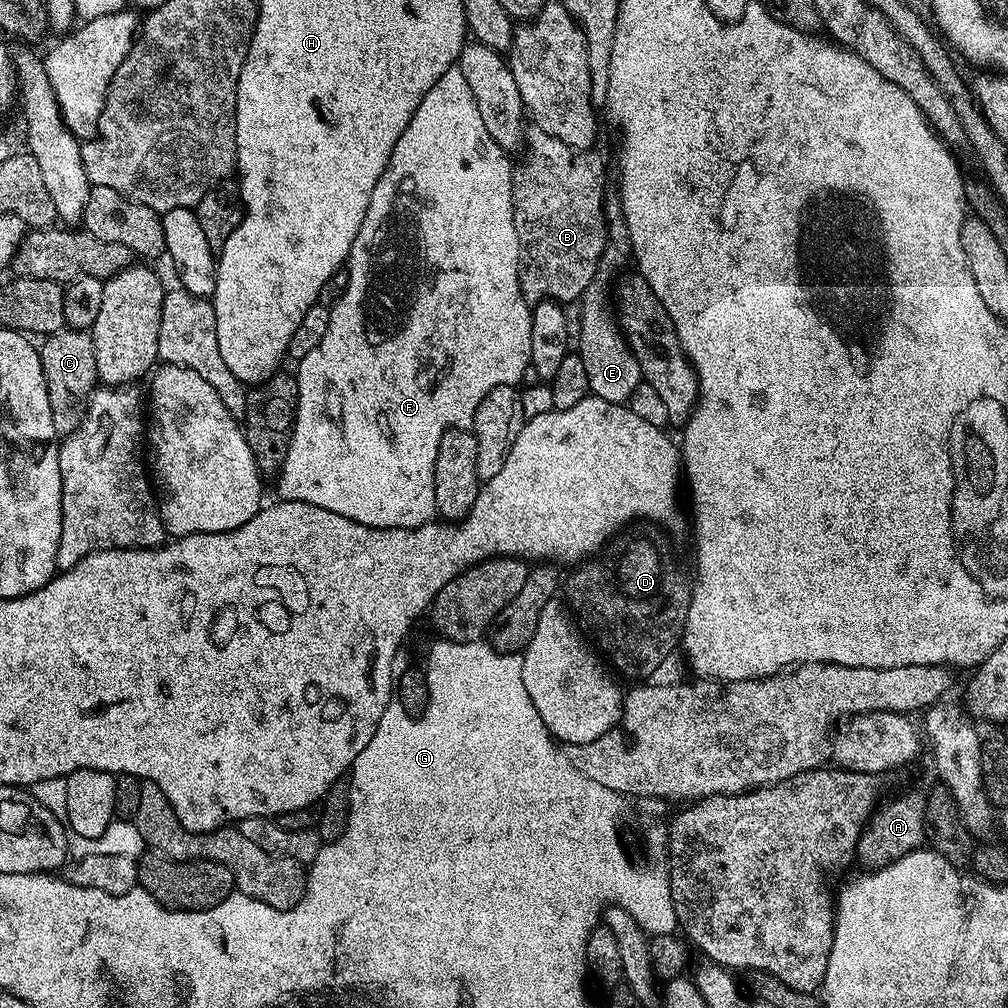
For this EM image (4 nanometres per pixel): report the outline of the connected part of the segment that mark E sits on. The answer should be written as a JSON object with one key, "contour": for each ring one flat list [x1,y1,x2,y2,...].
{"contour":[[593,282,585,290,580,307,580,348,578,354,582,358,582,366,586,366,586,379,590,381,589,393,598,398,606,398,606,402,627,405,634,390,642,382,640,363,630,350,623,332,618,327,614,296,604,284]]}

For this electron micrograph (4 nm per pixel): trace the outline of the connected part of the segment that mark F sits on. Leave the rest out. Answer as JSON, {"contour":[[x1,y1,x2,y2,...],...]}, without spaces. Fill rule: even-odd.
{"contour":[[453,66,438,78,430,90,418,102,406,130,402,130,402,138,394,146,394,154,390,154,390,162,382,174,382,178,375,181,374,190,370,194,370,206,366,206,366,218,362,218,362,226,354,238,354,246,350,250,346,261,346,283,343,285,343,292,335,305,330,308,330,326,326,326,326,335,322,337,322,342,310,350,295,365,294,375,298,382,298,394,296,395,296,422,292,425,292,437,288,453,284,459,284,465,280,467,278,481,280,480,279,499,297,500,298,502,310,502,314,506,322,506,322,510,334,510,334,514,342,514,342,518,350,518,362,526,371,528,417,528,423,524,429,523,437,515,436,499,434,498,434,466,438,462,438,446,442,442,442,434,450,428,471,429,472,420,476,417,478,406,490,390,501,388,507,384,513,386,519,385,519,380,523,378,524,371,527,373,530,368,530,326,532,325,532,308,529,301,524,299,520,289,520,270,522,267,522,249,518,230,514,222,514,202,512,201,512,173,514,171,513,161,508,161,504,149,490,138,490,130,482,123,482,113,478,111,478,102,474,102,474,94,470,91,470,85,466,83,466,78,462,78,462,70,458,66]]}

